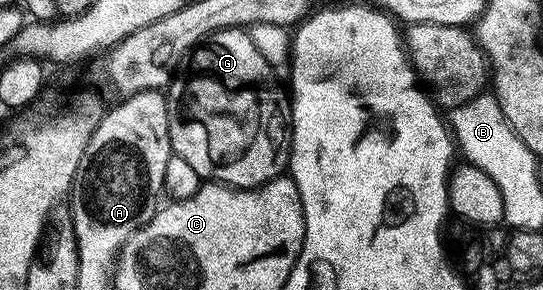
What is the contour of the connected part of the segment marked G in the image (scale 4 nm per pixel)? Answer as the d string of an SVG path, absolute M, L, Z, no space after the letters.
M244 29L214 33L192 52L190 67L191 63L192 72L185 79L177 78L170 87L168 132L175 158L181 159L200 181L235 187L237 191L253 191L281 178L290 167L290 143L285 138L290 131L286 122L286 95L276 88L272 80L274 68L262 57L251 34Z

